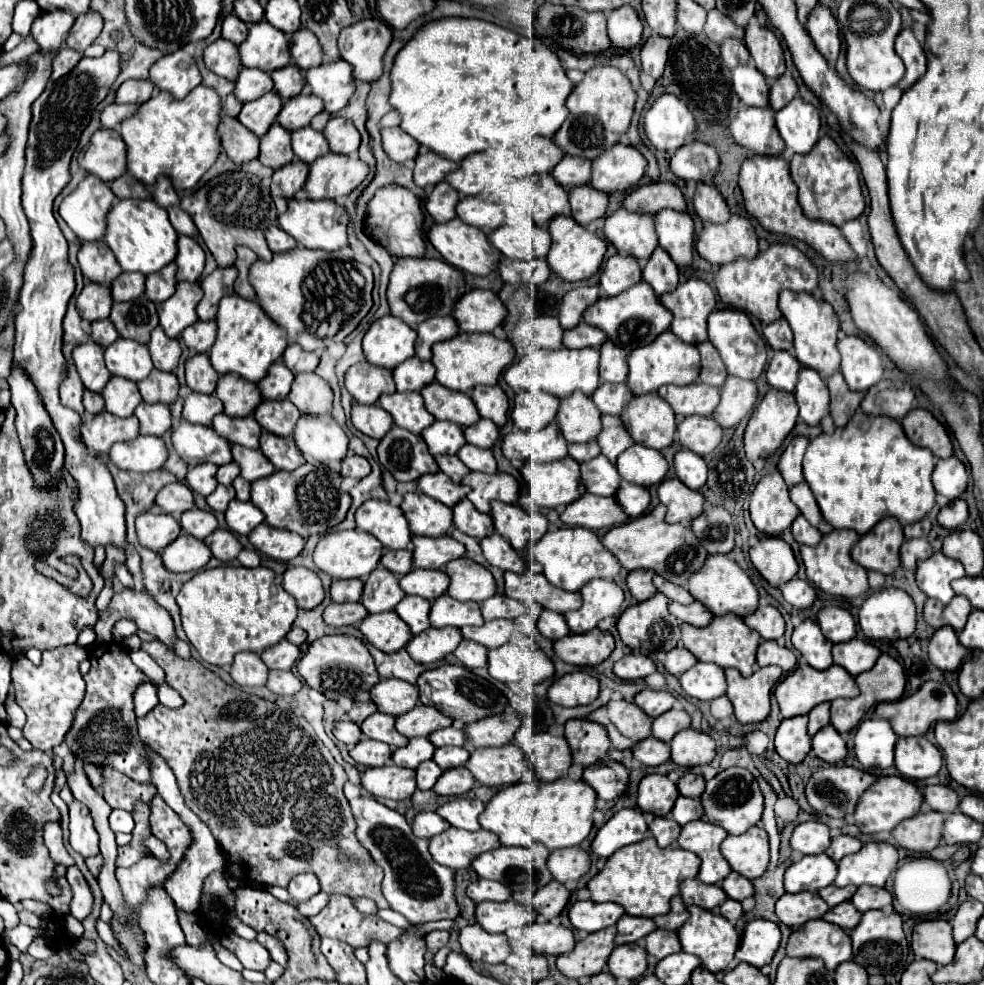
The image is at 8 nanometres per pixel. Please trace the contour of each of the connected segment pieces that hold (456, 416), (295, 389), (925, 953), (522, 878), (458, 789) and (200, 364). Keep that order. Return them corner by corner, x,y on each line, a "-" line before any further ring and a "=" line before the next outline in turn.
432,382
432,384
424,386
420,394
424,398
428,412
436,420
456,422
464,428
468,424
476,424
480,420
480,414
476,410
472,398
464,392
456,392
456,390
450,390
438,382
=
314,372
298,374
288,394
288,400
302,414
326,414
328,410
332,410
332,398
334,394
328,382
=
924,920
916,924
912,932
912,950
918,958
926,958
936,964
950,964
956,952
950,922
=
532,844
532,848
508,848
508,846
500,846
498,850
480,854
474,862
472,868
476,870
476,874
480,878
488,878
488,880
496,880
506,884
512,892
524,892
524,890
532,890
536,892
540,886
548,884
552,880
552,874
546,868
546,860
548,860
550,850
542,848
542,844
=
460,766
460,768
444,770
444,774
434,786
434,792
440,796
464,796
472,790
474,784
476,784
474,776
470,776
470,772
464,766
=
196,354
186,360
186,384
194,392
212,394
216,390
218,372
214,372
208,354

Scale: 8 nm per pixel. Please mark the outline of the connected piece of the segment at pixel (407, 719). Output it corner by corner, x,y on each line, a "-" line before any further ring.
418,704
414,710
396,718
396,730
406,738
430,736
430,732
446,726
452,726
452,718
444,716
434,706
424,706
424,704

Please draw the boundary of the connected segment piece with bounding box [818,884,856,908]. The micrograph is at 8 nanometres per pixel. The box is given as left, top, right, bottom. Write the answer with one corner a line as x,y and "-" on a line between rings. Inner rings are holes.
830,884
830,886
826,886
826,888
822,888
818,894
826,900
826,904
832,908
832,906
836,906
836,904
840,904
840,902
846,902
846,900
850,900
852,896
854,896
854,892
856,892
856,886
846,886
846,888
838,888
838,886
834,886
834,884

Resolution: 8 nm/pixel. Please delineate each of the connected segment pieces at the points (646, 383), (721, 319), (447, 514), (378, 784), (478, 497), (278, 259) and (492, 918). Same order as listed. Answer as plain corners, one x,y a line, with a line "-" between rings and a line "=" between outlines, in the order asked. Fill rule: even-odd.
666,330
662,332
654,342
636,348
630,356
628,356
628,366
630,366
630,374
626,384
630,386
630,390
634,394
650,394
656,392
660,386
664,384
676,384
676,386
686,386
698,380
700,374
700,354
698,348
692,344
682,342
678,336
674,336
674,332
=
732,308
712,312
708,318
708,336
710,336
710,342
716,346
716,350
720,352
728,374
744,378
744,380
756,380
764,372
766,344
762,336
754,330
746,312
732,310
=
422,492
406,494
400,508
414,536
444,536
452,526
452,510
=
400,766
368,768
362,774
362,786
376,798
406,800
416,792
416,770
=
470,472
462,484
470,486
468,500
476,506
478,512
490,512
490,502
500,500
506,504
512,504
518,500
518,484
510,474
496,472
496,474
484,474
484,472
=
296,246
294,250
274,254
270,262
256,260
250,266
250,284
256,290
256,300
264,308
264,312
274,318
288,332
288,340
300,344
308,352
320,352
332,342
342,342
370,312
372,308
372,270
352,258
350,248
342,248
336,252
320,252
308,250
304,246
=
514,900
480,902
476,906
476,922
486,932
506,932
510,926
526,926
536,920
536,912

